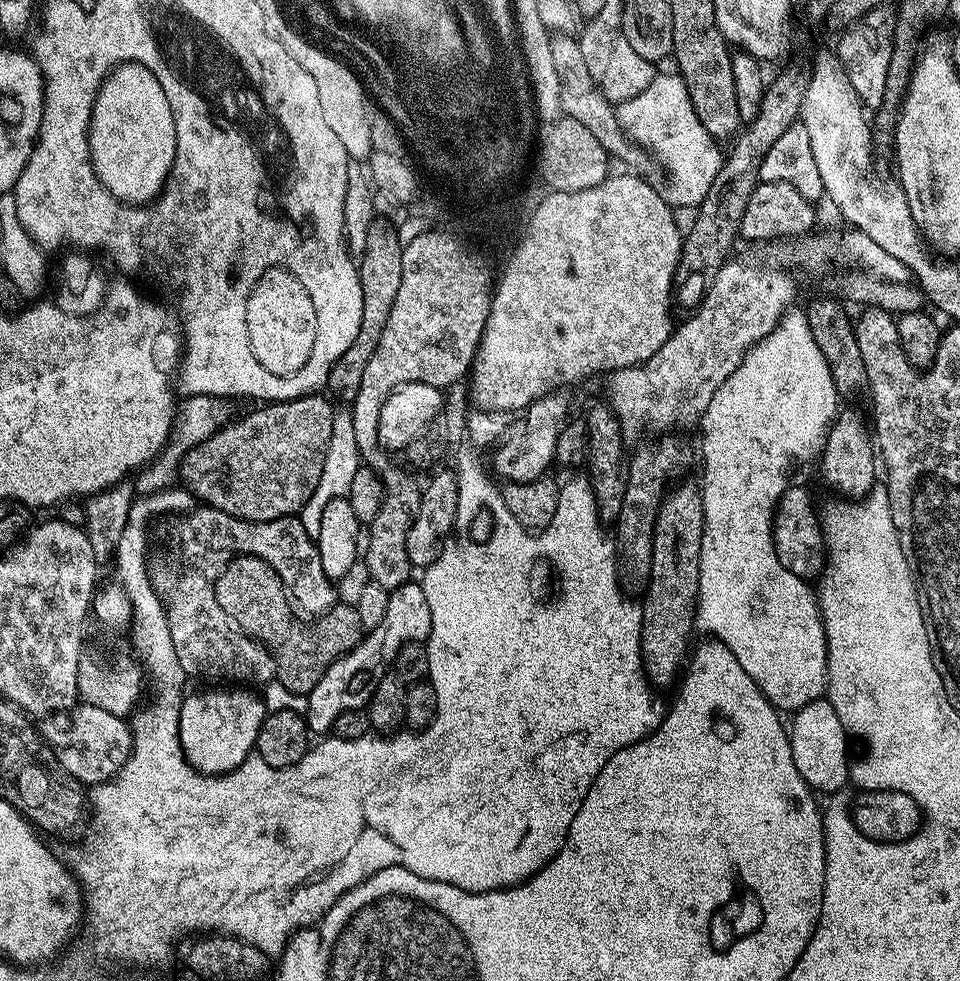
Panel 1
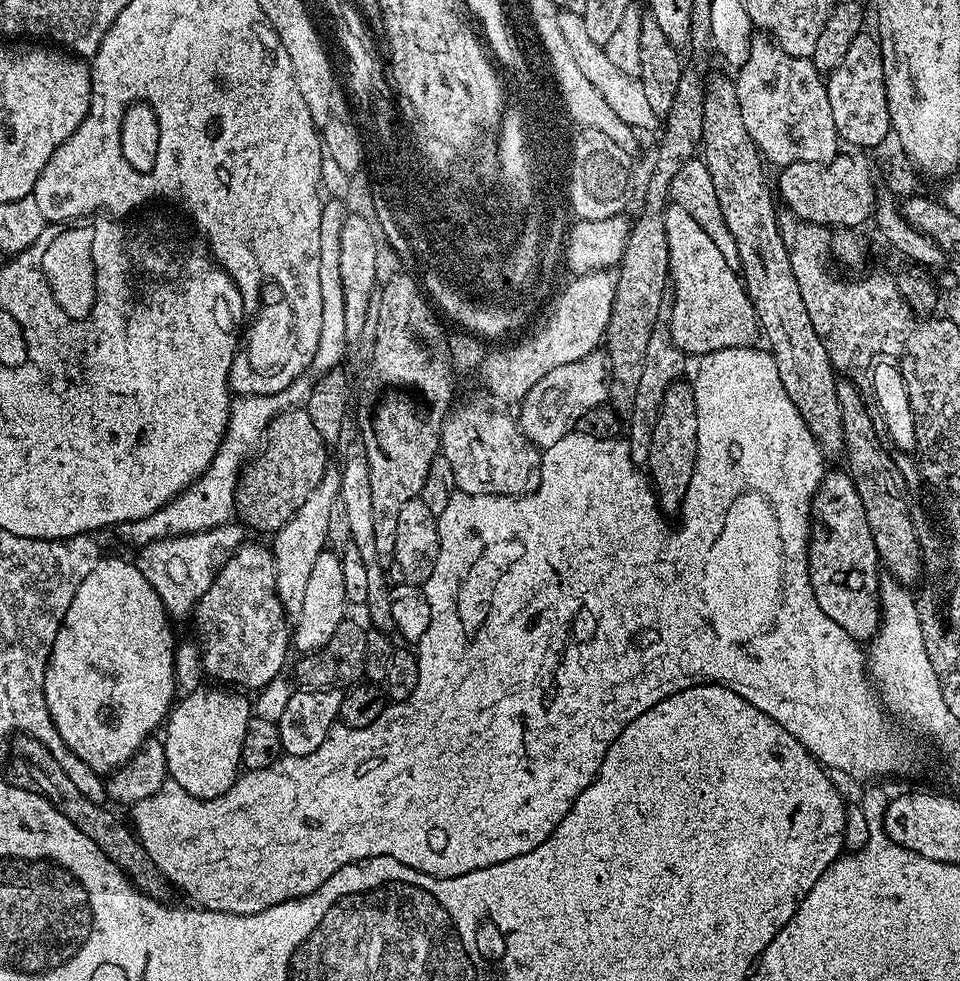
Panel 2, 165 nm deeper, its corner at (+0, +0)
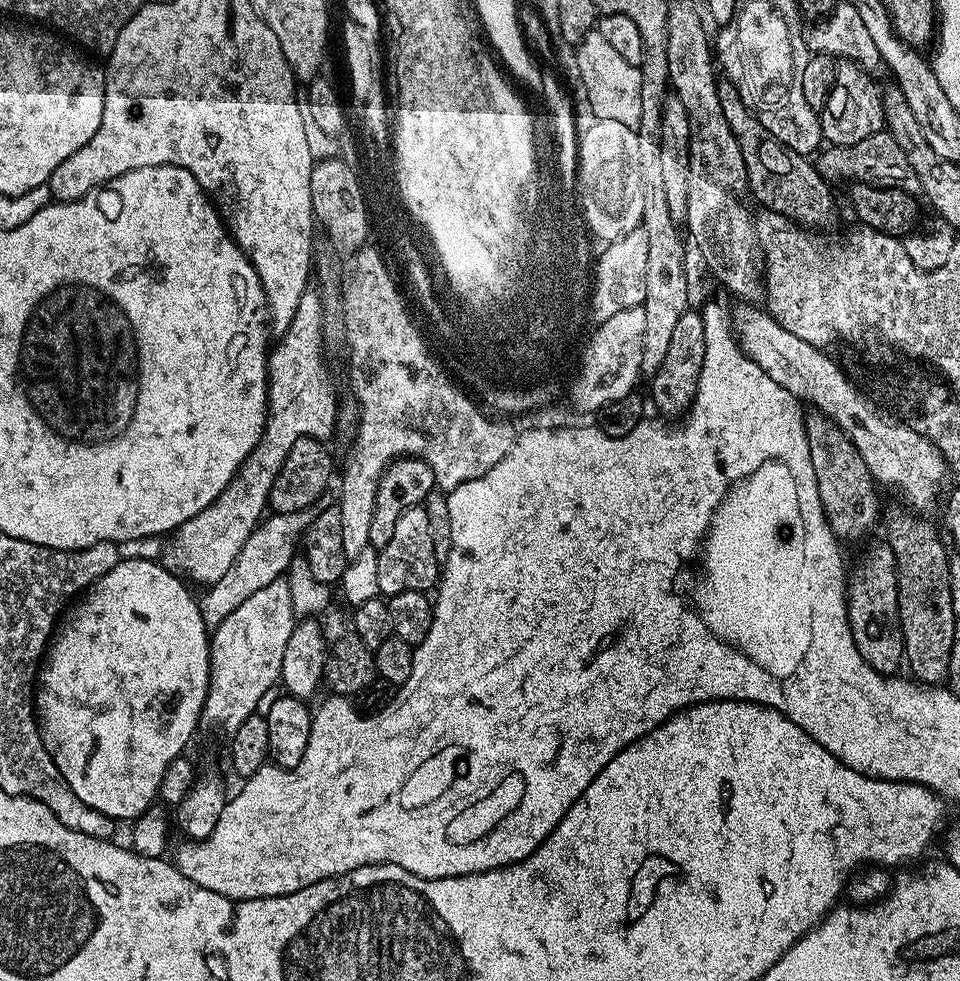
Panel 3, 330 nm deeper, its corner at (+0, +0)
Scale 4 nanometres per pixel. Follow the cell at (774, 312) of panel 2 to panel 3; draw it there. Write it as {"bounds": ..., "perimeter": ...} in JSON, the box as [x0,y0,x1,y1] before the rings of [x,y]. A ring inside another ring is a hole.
{"bounds":[804,410,880,541],"perimeter":[[[815,410],[804,417],[806,438],[810,442],[810,463],[814,465],[814,474],[818,478],[818,498],[822,502],[824,517],[832,528],[837,541],[860,540],[876,524],[880,516],[880,496],[878,485],[873,480],[862,454],[846,438],[846,434],[829,416]]]}

